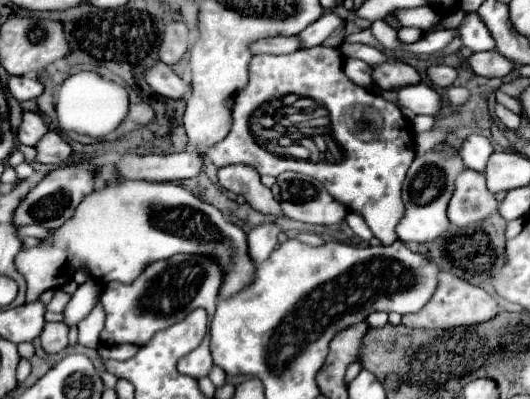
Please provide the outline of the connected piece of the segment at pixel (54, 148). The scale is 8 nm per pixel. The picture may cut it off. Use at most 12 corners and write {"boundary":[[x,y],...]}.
{"boundary":[[55,131],[37,145],[37,161],[61,165],[73,147]]}

